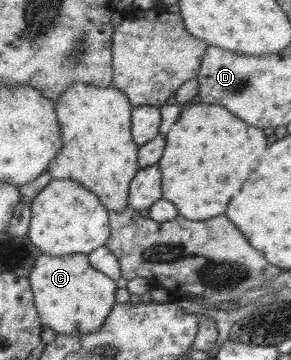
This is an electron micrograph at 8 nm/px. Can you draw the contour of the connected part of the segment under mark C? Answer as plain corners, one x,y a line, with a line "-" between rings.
41,252
28,277
43,326
61,335
91,335
101,329
115,302
116,281
91,267
85,254
55,257

